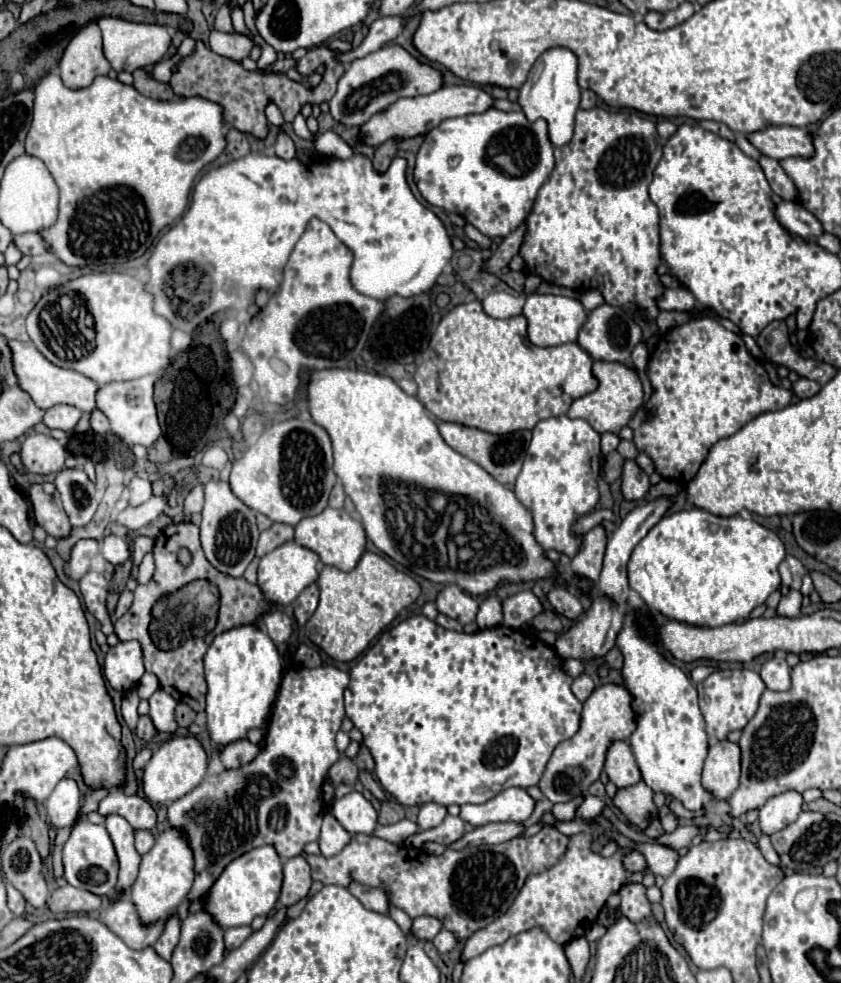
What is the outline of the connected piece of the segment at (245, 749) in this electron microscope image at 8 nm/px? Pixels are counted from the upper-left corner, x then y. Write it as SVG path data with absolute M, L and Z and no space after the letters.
M238 740L220 752L220 760L226 770L234 770L252 762L258 756L258 752L260 752L260 746L252 744L250 740Z

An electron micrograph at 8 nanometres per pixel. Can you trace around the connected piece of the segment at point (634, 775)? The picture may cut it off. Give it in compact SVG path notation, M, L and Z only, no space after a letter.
M614 740L606 752L606 762L604 762L604 772L608 778L618 786L626 788L636 784L642 776L636 766L634 754L630 750L630 744L624 740Z

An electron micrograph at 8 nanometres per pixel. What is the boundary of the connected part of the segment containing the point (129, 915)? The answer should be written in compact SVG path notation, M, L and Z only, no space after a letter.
M118 900L114 902L102 916L102 922L116 934L120 936L130 948L134 950L144 950L148 946L154 946L154 942L160 938L160 934L164 932L164 924L166 918L152 922L152 924L144 924L140 922L136 908L130 900Z

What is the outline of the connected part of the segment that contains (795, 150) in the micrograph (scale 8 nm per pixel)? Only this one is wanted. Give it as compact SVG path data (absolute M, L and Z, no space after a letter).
M770 126L762 132L754 132L748 140L768 158L784 160L790 156L808 158L812 156L812 134L808 128L796 126Z

